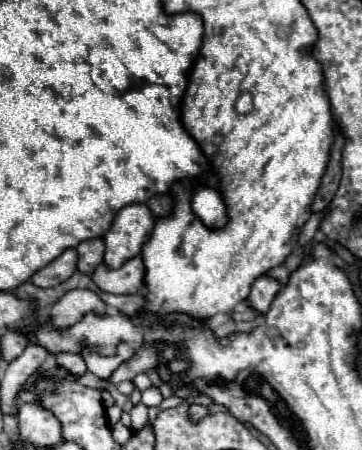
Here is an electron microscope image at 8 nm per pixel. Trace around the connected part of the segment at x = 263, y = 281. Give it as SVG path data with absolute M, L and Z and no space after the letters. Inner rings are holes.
M260 276L254 284L252 284L252 292L248 296L250 306L258 312L258 314L266 314L274 296L280 292L280 282L270 278L270 276Z

